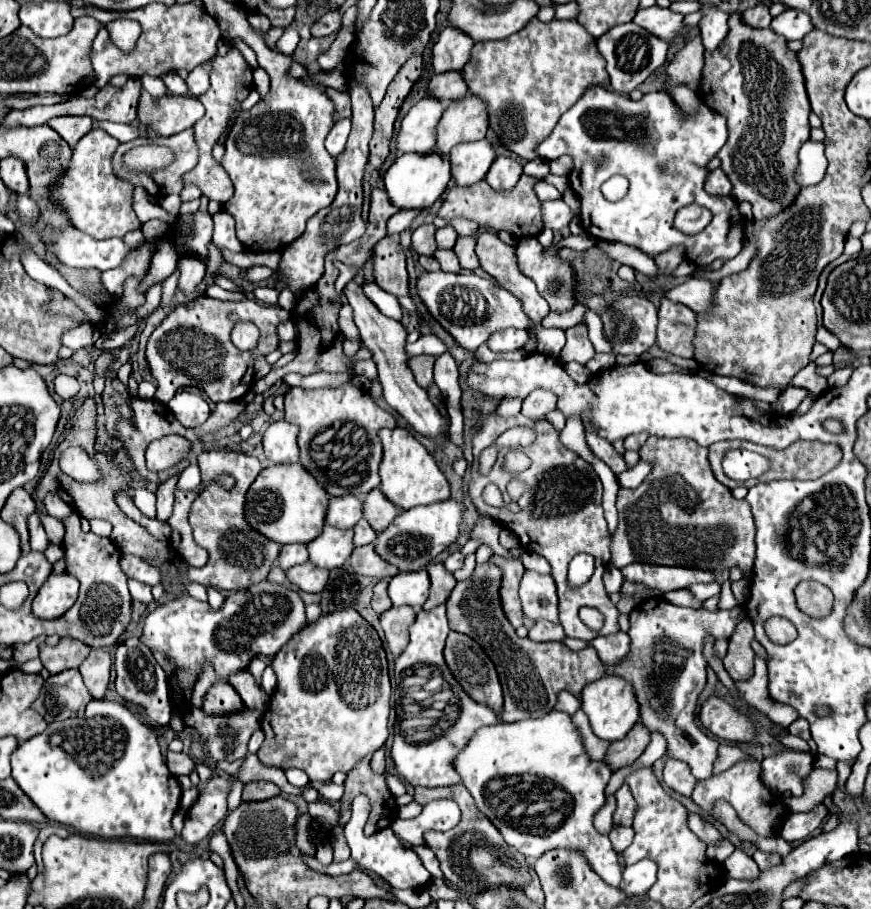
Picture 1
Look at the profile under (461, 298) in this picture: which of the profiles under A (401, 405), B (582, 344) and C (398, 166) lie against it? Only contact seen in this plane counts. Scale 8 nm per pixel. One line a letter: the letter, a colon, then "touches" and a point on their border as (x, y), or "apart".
A: apart
B: touches (563, 345)
C: apart

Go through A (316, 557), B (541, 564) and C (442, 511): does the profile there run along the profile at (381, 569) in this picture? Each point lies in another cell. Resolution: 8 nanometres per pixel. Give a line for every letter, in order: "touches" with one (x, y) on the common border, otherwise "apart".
A: touches (351, 554)
B: apart
C: touches (385, 558)

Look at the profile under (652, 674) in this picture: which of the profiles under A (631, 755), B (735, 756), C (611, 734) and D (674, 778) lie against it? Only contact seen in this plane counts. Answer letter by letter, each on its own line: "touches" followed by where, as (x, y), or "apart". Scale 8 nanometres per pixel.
A: touches (644, 726)
B: touches (716, 758)
C: touches (633, 688)
D: touches (687, 764)

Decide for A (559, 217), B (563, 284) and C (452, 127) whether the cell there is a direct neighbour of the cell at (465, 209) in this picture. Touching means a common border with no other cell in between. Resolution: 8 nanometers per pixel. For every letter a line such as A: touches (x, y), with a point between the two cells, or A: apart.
A: touches (541, 215)
B: touches (527, 236)
C: apart

